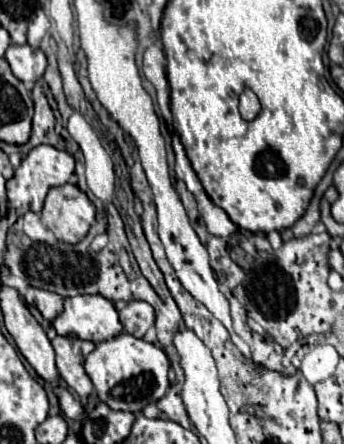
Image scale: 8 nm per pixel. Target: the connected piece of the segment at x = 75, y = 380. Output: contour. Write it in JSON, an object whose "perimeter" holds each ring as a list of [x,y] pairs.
{"perimeter":[[[56,336],[52,340],[52,348],[56,352],[56,366],[60,370],[62,380],[68,384],[70,390],[80,396],[80,400],[86,400],[94,386],[88,374],[84,372],[84,360],[94,350],[94,344],[80,338]]]}

